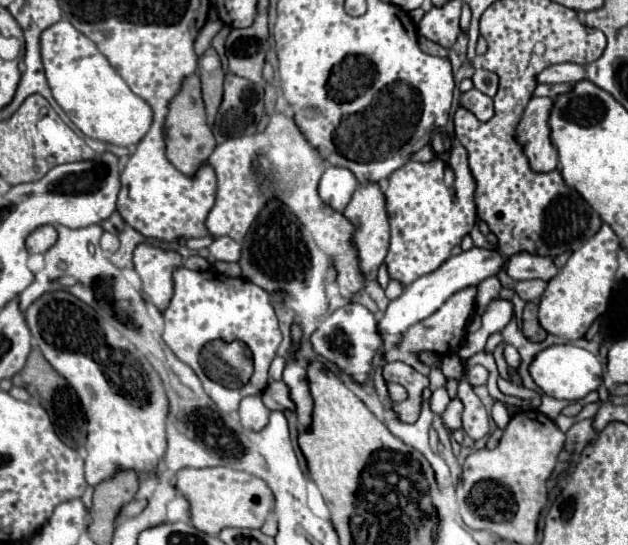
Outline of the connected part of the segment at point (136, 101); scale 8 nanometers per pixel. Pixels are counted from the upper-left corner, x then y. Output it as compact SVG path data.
M69 21L55 23L41 35L41 57L55 101L87 137L121 147L135 145L145 137L153 123L149 103L127 87L95 43L79 33Z

